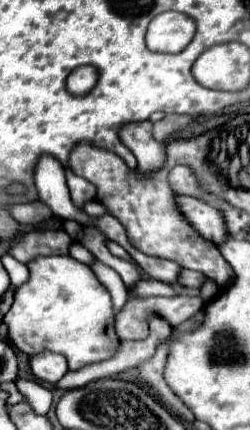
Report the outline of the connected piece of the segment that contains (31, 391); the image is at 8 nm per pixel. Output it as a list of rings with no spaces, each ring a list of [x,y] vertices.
[[[17,380],[17,388],[23,394],[23,400],[27,400],[37,414],[47,414],[49,412],[51,392],[47,388],[43,388],[41,384],[31,382],[31,380]]]

